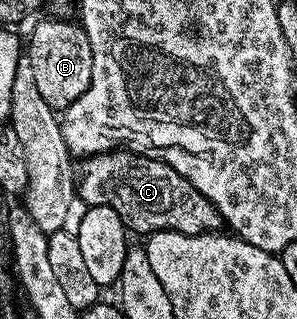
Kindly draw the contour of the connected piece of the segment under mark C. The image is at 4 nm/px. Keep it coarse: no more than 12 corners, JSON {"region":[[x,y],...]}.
{"region":[[85,157],[76,196],[131,233],[217,233],[212,201],[172,166]]}

